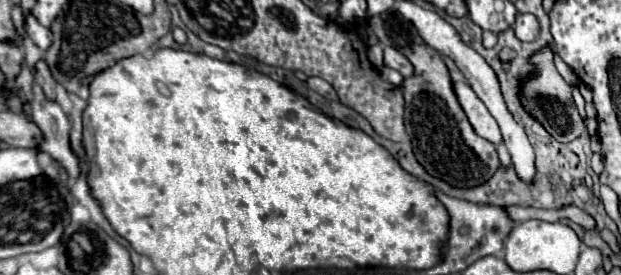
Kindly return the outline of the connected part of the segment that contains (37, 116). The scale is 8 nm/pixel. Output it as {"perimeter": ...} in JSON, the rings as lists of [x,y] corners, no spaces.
{"perimeter":[[[34,87],[32,93],[32,121],[42,129],[42,151],[48,151],[66,171],[70,177],[78,177],[80,167],[76,155],[70,151],[68,135],[70,135],[70,121],[62,107],[48,99],[42,89]]]}

